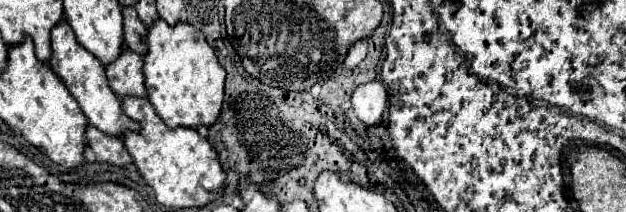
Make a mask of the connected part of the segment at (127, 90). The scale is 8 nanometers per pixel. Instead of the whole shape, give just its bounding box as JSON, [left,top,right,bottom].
[106,48,146,100]

